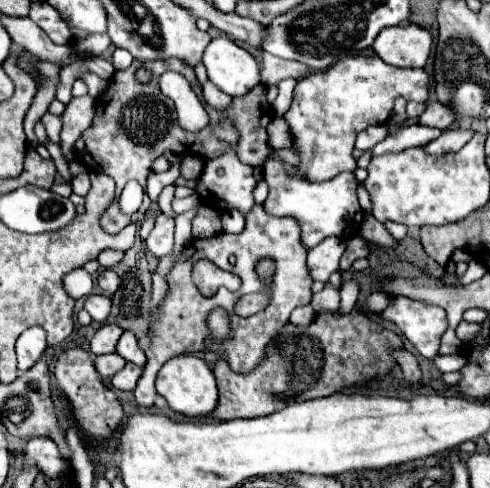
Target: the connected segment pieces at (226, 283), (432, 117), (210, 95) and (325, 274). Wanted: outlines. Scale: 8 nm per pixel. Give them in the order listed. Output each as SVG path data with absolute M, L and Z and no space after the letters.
M197 261L193 265L193 283L205 297L213 297L219 287L227 287L229 291L237 291L241 287L241 279L229 271L219 269L211 261Z
M431 103L419 115L417 123L425 125L425 127L437 127L437 129L445 131L455 123L455 115L451 115L451 111L447 111L447 107L443 107L441 103Z
M209 81L203 85L203 97L205 97L205 103L217 111L227 111L231 107L231 101L233 101L229 95L215 89L215 85Z
M327 237L323 243L309 249L307 267L315 281L325 283L331 277L331 273L335 273L339 269L339 259L343 255L345 245L347 243L339 237Z

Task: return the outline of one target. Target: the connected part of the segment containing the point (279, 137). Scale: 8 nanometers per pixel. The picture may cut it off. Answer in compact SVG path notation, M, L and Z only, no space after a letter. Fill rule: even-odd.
M273 117L271 123L267 125L267 135L269 135L269 145L279 149L279 147L291 147L291 135L289 127L283 117Z

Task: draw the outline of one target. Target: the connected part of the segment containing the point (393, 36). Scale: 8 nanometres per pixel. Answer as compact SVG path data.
M395 25L379 31L373 51L395 67L423 67L431 53L433 37L419 25Z

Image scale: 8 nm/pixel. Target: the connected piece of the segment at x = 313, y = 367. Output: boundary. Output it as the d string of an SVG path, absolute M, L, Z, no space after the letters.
M353 309L353 313L343 317L321 313L309 327L287 325L281 331L281 341L283 347L271 345L269 357L257 371L247 375L231 371L229 363L223 359L211 367L213 373L219 375L219 401L215 411L209 415L211 419L229 421L241 417L263 417L287 407L287 403L333 395L345 387L353 387L355 383L367 383L389 373L397 365L391 351L405 349L397 333L373 323L361 313L361 309Z

